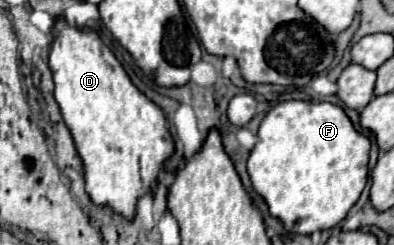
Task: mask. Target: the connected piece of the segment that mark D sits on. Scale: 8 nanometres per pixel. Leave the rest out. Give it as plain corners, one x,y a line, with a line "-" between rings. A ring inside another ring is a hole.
64,18
58,20
54,28
50,70
56,84
56,102
72,134
76,152
84,164
84,182
90,200
96,206
112,208
126,220
134,220
138,198
152,192
152,186
158,180
160,166
166,164
174,154
174,140
168,130
164,112
130,82
122,64
114,58
110,48
104,46
104,42
94,30
70,28

